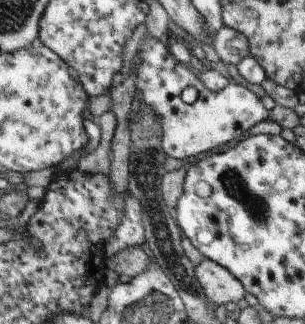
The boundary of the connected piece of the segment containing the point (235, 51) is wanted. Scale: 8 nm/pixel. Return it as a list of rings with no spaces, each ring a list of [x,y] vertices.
[[[224,25],[214,36],[213,47],[225,64],[240,64],[244,59],[252,57],[249,38],[232,27]]]

